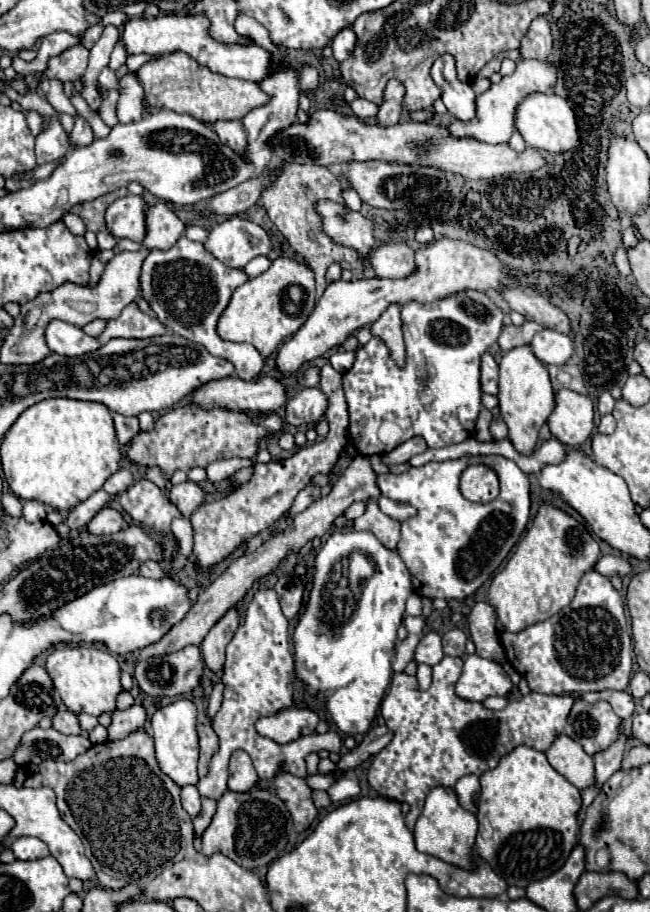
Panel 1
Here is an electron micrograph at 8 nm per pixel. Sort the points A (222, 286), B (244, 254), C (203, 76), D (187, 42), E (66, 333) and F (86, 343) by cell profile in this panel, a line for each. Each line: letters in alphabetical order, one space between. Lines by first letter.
A
B
C
D
E F

